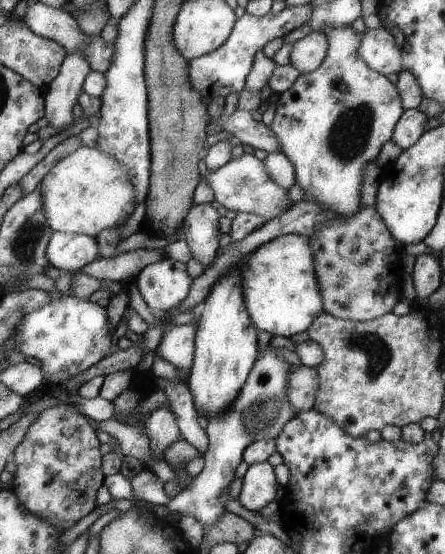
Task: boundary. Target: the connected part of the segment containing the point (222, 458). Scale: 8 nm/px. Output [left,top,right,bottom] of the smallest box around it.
[164,343,293,528]

